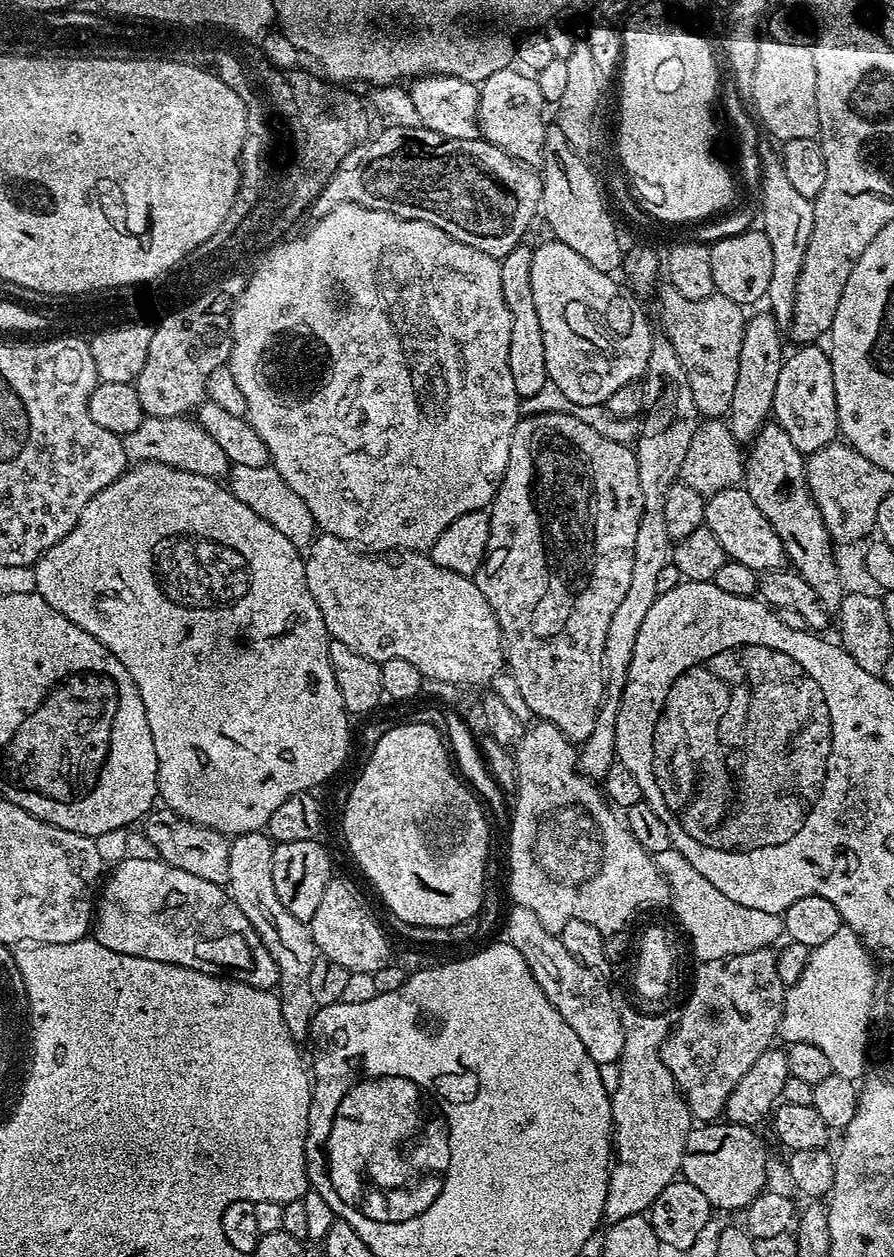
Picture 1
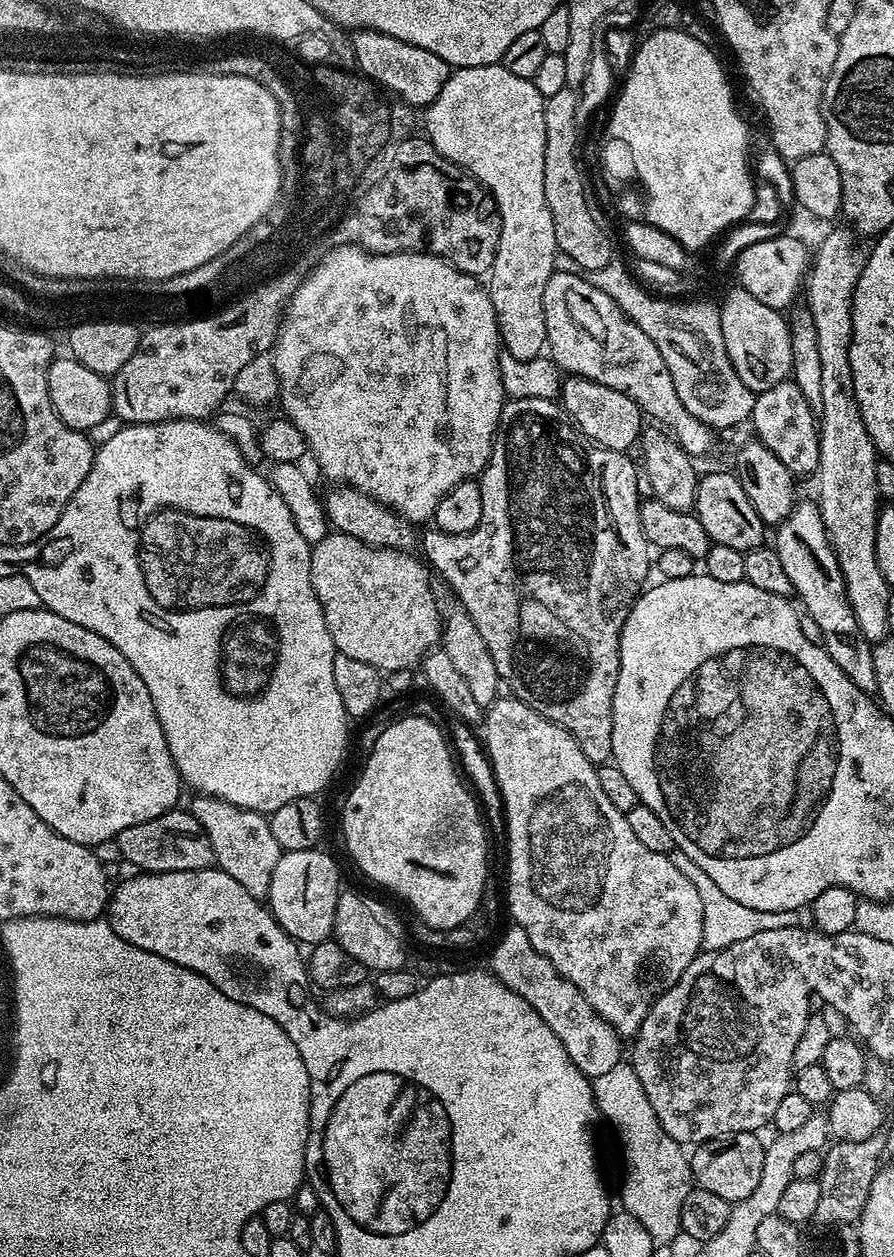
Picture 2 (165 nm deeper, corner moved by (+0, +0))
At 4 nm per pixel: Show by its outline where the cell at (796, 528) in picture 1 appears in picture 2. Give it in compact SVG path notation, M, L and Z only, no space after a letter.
M801 499L793 506L788 517L778 525L775 532L774 547L778 558L782 561L782 567L785 568L787 576L790 577L793 593L797 597L800 595L801 601L799 600L799 603L802 608L802 603L804 603L803 611L810 618L814 618L814 622L818 622L818 627L822 629L822 638L824 639L822 646L828 651L830 658L834 658L834 662L838 662L838 670L842 670L842 674L846 674L846 678L850 678L850 682L854 682L854 686L858 686L858 690L869 694L875 693L873 641L867 640L862 634L862 630L858 630L858 618L854 618L854 610L850 606L850 598L846 594L844 575L838 566L838 558L828 541L819 503L812 501L811 504L810 501Z

